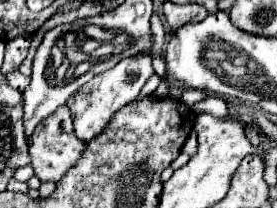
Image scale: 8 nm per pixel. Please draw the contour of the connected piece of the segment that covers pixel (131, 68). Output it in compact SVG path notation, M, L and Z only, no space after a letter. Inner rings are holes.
M138 55L138 57L130 57L130 59L122 59L116 67L112 67L110 71L104 71L100 75L96 75L92 81L88 81L86 85L82 85L74 97L68 99L66 107L70 107L72 119L74 119L74 133L78 135L78 139L82 139L84 143L90 143L90 139L98 137L110 123L110 119L114 117L114 113L118 109L122 109L126 103L138 99L144 83L154 75L152 69L152 61L148 55Z

